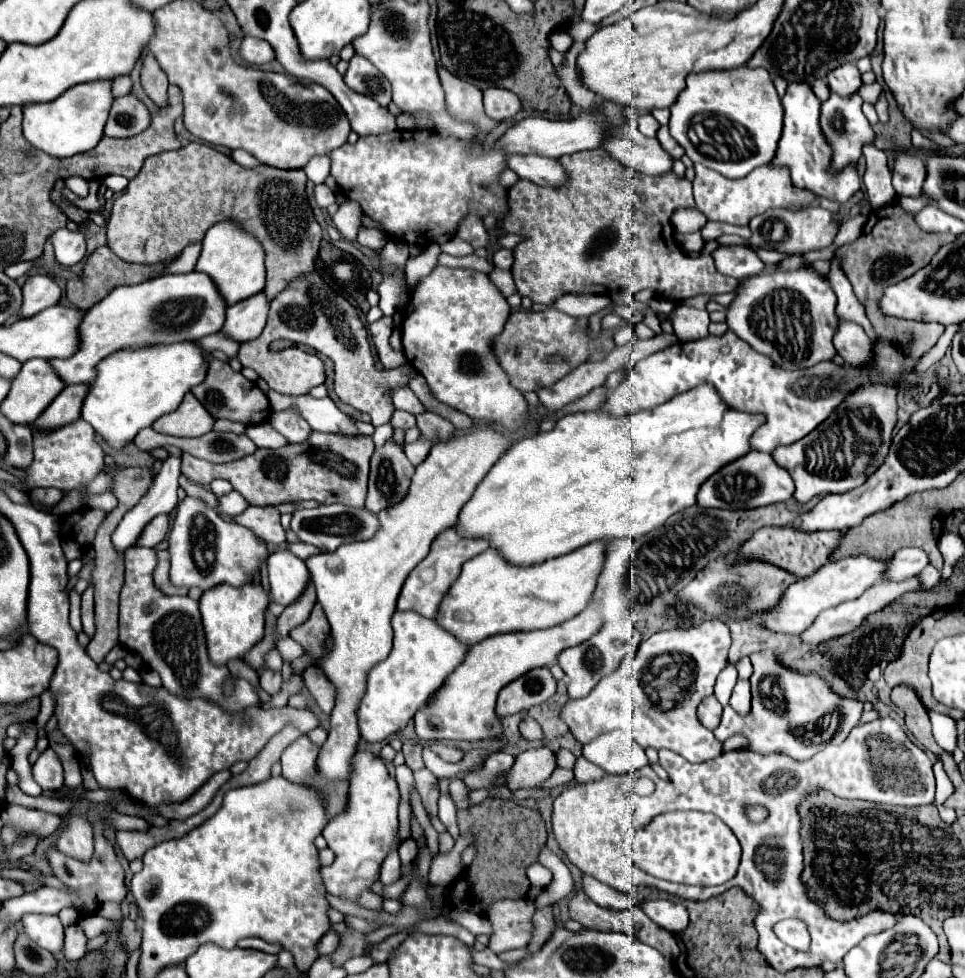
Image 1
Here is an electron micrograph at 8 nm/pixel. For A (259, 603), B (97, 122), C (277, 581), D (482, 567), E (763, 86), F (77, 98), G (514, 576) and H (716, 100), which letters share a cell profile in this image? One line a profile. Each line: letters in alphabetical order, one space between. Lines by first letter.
A
B F
C
D G
E H

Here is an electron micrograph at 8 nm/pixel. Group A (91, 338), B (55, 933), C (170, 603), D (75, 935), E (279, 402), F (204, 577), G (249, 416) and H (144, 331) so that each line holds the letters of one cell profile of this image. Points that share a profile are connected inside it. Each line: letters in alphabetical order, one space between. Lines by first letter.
A H
B
C
D
E
F
G

